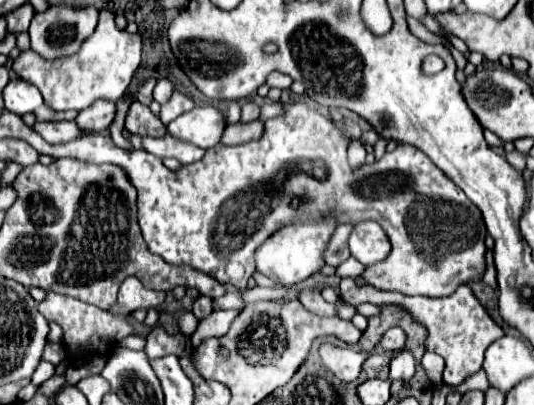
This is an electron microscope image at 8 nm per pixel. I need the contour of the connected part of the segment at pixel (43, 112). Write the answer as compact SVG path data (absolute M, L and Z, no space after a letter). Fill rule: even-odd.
M41 105L37 111L35 111L35 117L37 117L37 123L41 121L69 121L69 119L75 119L77 117L77 111L51 111L47 105Z

